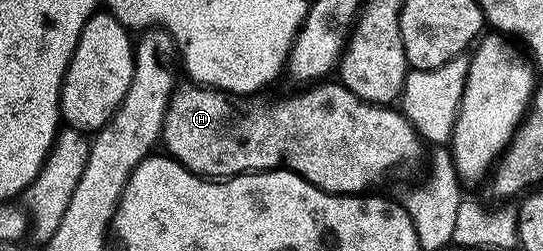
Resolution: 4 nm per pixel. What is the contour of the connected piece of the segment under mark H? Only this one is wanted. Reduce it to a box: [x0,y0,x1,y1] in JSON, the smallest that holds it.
[161,80,423,196]

